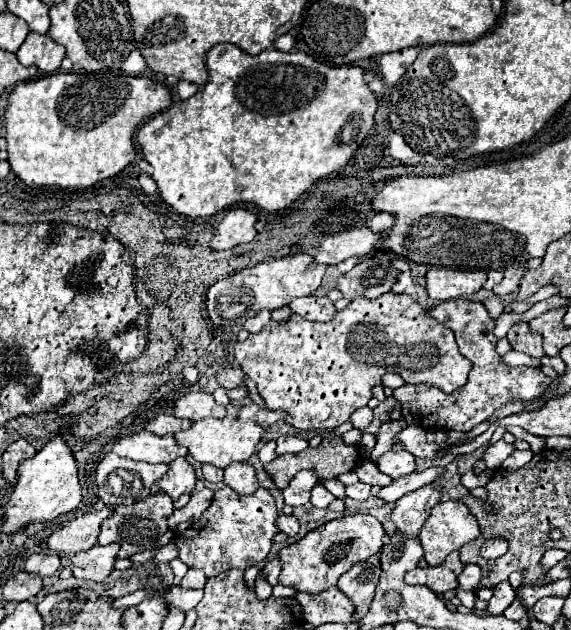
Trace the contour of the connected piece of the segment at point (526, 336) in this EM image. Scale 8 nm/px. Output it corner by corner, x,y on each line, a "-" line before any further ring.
518,323
508,331
508,341
514,351
522,351
530,357
540,359
544,355
542,351
542,337
538,333
532,333
528,329
528,323

